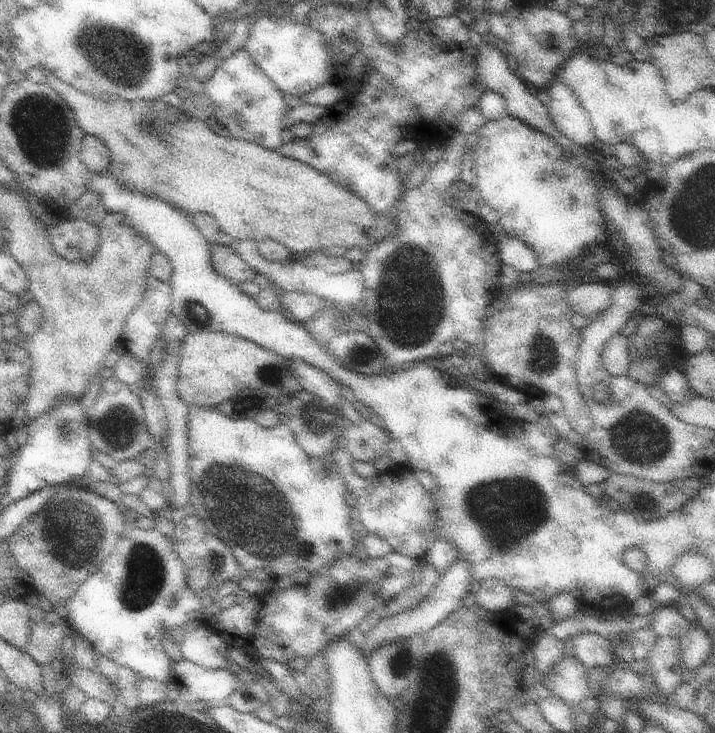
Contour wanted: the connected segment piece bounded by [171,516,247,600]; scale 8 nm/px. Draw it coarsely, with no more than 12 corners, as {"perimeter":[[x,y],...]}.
{"perimeter":[[197,516],[175,524],[171,544],[197,600],[247,576]]}

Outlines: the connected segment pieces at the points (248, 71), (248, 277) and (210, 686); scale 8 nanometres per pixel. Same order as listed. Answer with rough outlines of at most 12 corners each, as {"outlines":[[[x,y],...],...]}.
{"outlines":[[[237,50],[203,82],[231,138],[279,152],[285,94]],[[211,246],[213,270],[233,286],[257,276],[229,246]],[[173,664],[173,682],[191,698],[225,702],[241,686],[223,668]]]}

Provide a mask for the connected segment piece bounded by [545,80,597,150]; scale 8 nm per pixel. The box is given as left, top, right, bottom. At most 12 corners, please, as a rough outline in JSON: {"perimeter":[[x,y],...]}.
{"perimeter":[[561,80],[547,88],[553,128],[591,150],[597,138],[585,108]]}

